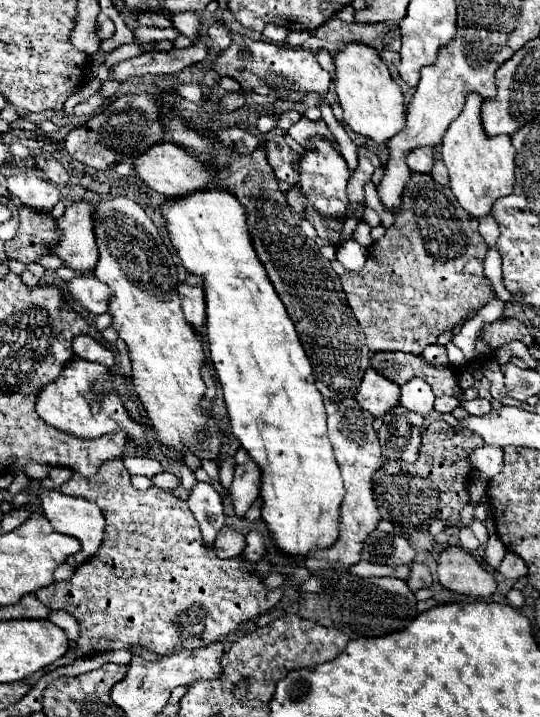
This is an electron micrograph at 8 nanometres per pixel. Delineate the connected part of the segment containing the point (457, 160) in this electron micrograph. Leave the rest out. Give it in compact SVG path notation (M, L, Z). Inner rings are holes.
M474 91L468 93L462 113L454 119L454 123L448 127L442 139L442 157L450 173L450 189L456 195L458 203L472 217L488 215L498 197L512 193L514 183L516 151L512 147L512 139L508 135L496 135L496 137L486 135L480 121L482 101L484 101L482 95Z

